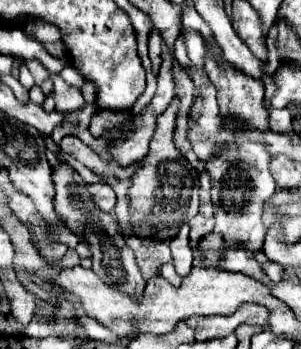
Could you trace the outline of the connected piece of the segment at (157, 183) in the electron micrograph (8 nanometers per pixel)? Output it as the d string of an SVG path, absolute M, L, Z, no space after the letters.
M174 97L164 115L160 115L150 151L144 157L144 167L132 175L130 187L130 223L132 231L142 237L158 237L170 239L178 233L178 229L188 223L198 213L198 171L184 159L184 155L174 145L174 129L176 129L176 115L178 115L180 99Z

